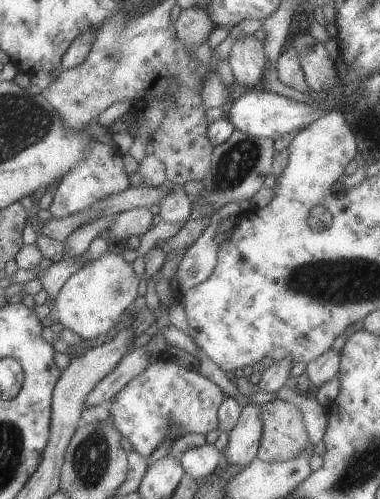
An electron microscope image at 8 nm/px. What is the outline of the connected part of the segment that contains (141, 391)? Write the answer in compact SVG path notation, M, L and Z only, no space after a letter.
M163 355L152 359L120 391L106 403L113 426L130 442L131 449L143 458L151 453L167 436L170 424L176 424L181 432L196 432L202 435L217 429L217 409L226 395L219 387L200 375L197 370L187 370Z

